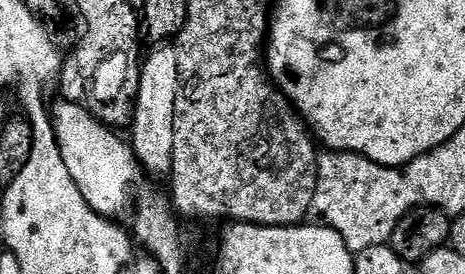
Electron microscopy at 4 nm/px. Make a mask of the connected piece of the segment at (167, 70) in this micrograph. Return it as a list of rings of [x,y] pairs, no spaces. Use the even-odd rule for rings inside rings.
[[[158,46],[150,57],[141,61],[142,73],[138,96],[134,100],[134,118],[129,125],[129,143],[138,157],[138,163],[147,173],[169,173],[172,162],[172,134],[174,111],[178,93],[178,49],[174,46]]]

